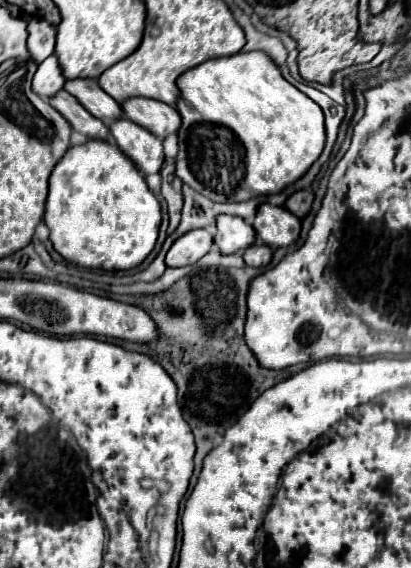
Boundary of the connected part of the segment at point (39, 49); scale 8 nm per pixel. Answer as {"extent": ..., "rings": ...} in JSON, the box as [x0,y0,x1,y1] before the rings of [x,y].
{"extent":[27,16,57,64],"rings":[[[31,16],[27,18],[27,48],[31,58],[41,64],[47,56],[51,56],[55,52],[55,36],[57,36],[57,28],[51,26],[49,22],[45,22],[43,18]]]}

